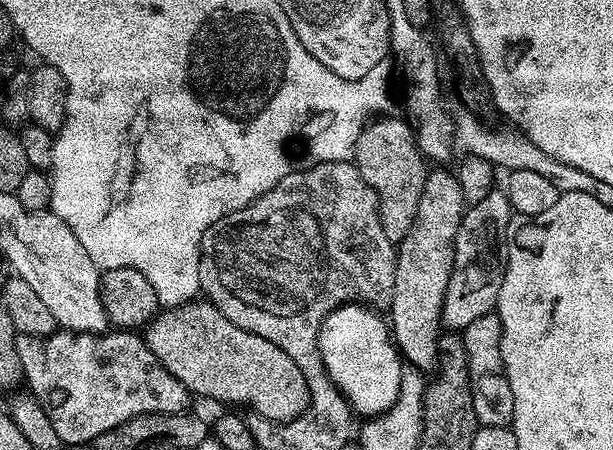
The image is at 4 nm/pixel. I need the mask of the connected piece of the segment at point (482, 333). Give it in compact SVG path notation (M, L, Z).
M493 313L483 315L462 332L466 357L468 358L468 384L472 386L472 400L474 401L474 413L476 421L482 427L506 427L509 426L514 417L514 393L510 393L510 381L504 372L504 362L502 361L502 321L499 314Z

